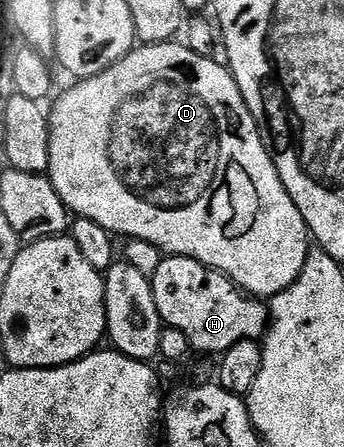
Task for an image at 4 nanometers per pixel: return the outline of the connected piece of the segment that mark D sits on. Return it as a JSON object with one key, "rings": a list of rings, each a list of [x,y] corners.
{"rings":[[[177,40],[151,42],[134,45],[132,52],[123,56],[123,60],[111,64],[111,68],[72,84],[74,86],[70,90],[56,95],[57,103],[54,104],[53,110],[51,106],[48,111],[51,160],[47,171],[49,183],[55,188],[55,192],[59,192],[63,204],[70,212],[78,218],[94,221],[113,236],[122,234],[125,238],[150,242],[155,249],[162,250],[162,255],[199,260],[215,268],[220,274],[226,274],[239,289],[252,294],[254,298],[272,300],[276,294],[295,284],[299,272],[303,272],[303,264],[311,249],[311,235],[299,208],[295,208],[295,200],[287,196],[287,188],[283,188],[283,180],[279,180],[272,153],[228,66],[219,65],[214,57],[193,52],[188,45]]]}

